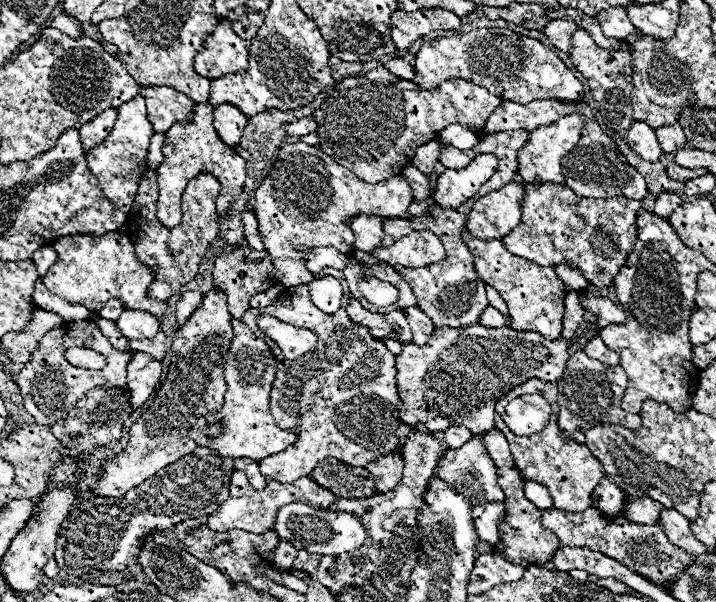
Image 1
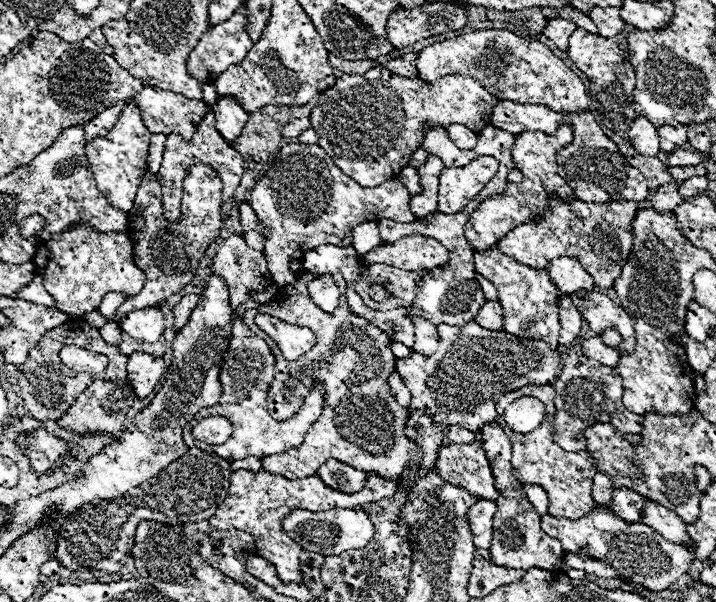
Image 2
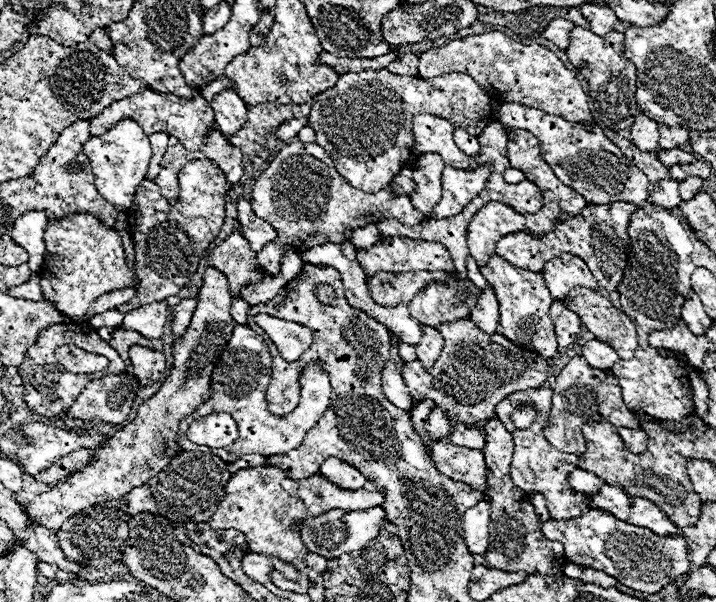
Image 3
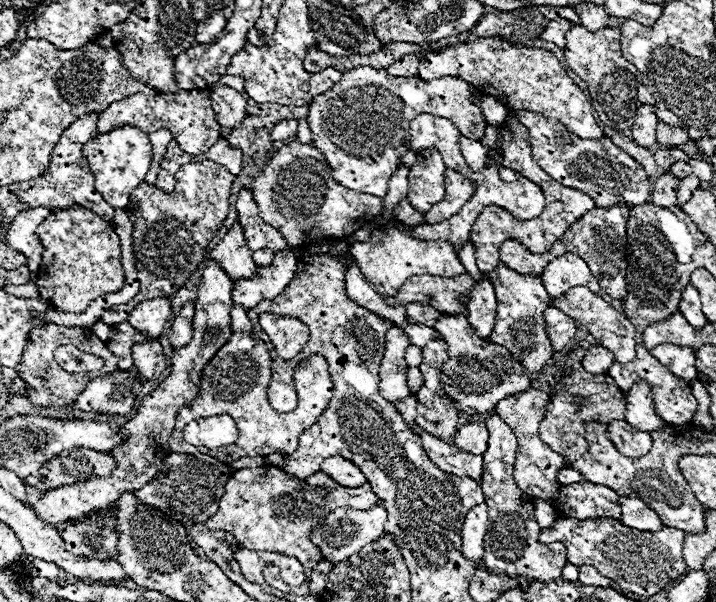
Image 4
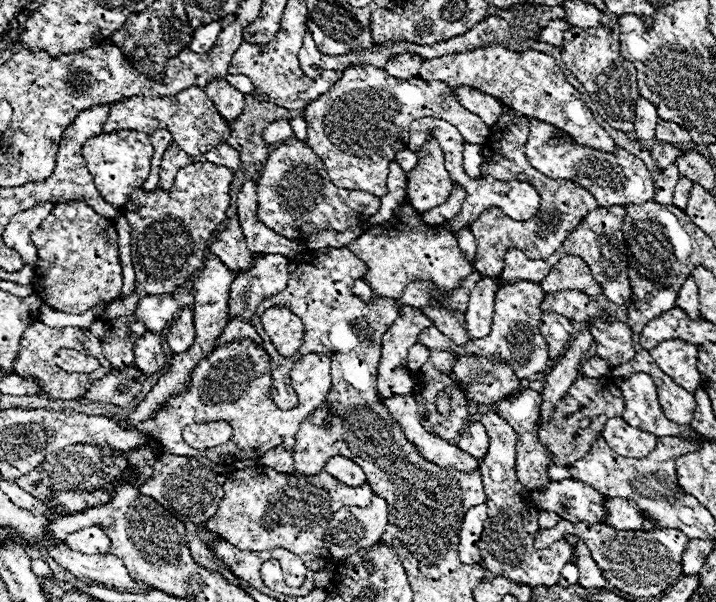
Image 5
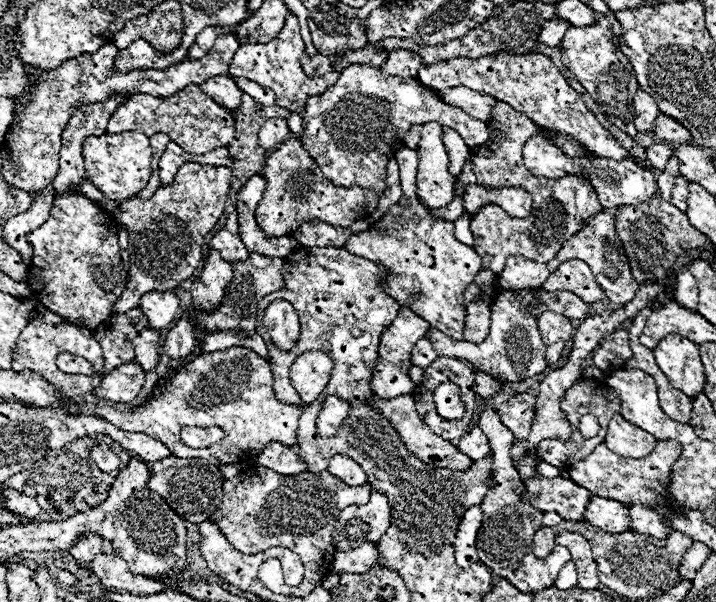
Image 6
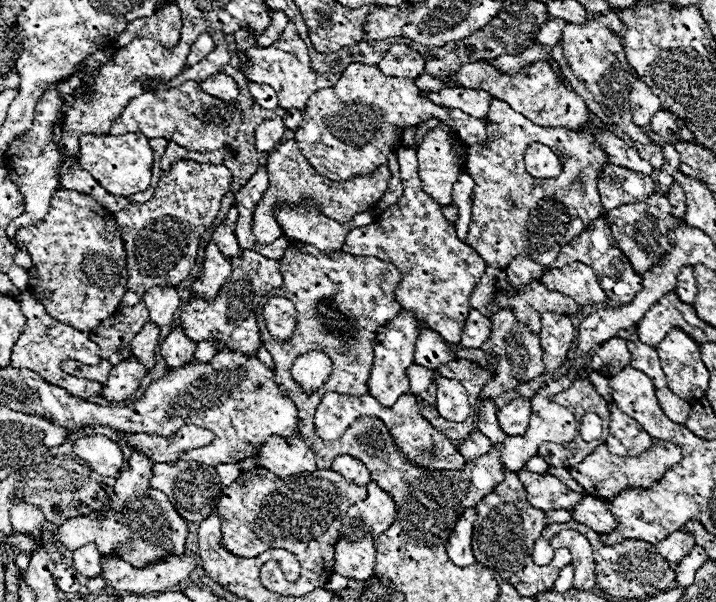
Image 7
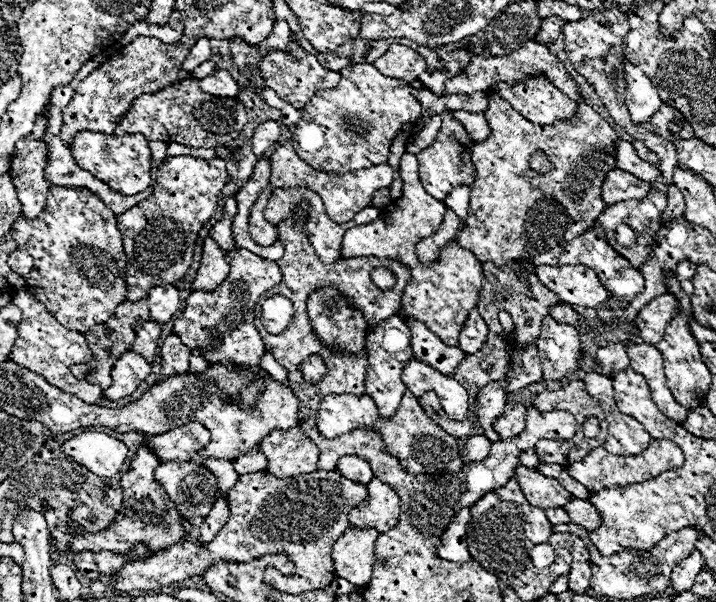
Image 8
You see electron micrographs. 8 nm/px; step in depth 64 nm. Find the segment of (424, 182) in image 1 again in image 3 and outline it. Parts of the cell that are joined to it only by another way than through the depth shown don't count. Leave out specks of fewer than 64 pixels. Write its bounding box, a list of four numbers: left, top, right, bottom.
[392,168,414,194]

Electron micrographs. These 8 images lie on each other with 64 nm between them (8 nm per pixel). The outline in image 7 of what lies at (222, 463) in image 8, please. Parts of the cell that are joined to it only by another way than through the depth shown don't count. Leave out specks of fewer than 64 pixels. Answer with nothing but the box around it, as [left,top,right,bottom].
[216,464,240,486]

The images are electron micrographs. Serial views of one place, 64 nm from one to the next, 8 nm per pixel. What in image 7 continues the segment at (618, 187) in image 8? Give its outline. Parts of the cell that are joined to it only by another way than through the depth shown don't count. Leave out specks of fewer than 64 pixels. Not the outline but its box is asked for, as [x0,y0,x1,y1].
[598,164,656,210]

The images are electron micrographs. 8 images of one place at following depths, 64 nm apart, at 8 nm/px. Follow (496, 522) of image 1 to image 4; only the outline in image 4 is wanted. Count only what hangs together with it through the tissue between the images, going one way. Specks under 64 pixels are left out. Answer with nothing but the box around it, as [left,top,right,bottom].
[462,502,488,560]

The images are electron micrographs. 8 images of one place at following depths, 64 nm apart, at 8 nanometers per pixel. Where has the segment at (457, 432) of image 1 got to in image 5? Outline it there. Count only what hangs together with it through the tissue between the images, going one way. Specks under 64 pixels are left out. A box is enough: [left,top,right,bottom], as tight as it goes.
[456,422,489,460]

